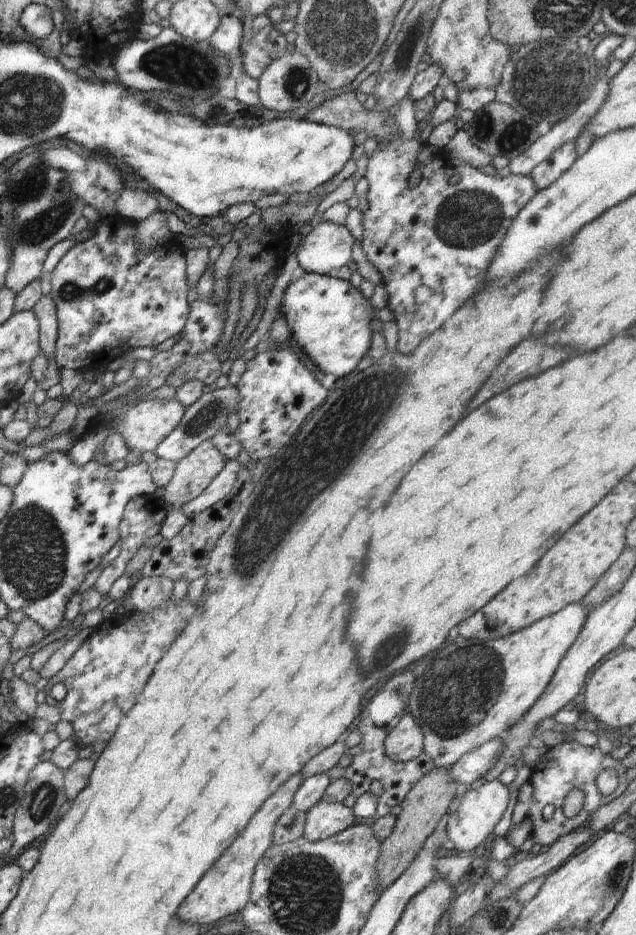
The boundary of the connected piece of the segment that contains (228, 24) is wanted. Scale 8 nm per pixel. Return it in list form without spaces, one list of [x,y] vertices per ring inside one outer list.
[[[236,14],[222,15],[218,28],[209,38],[208,42],[229,60],[239,56],[241,42],[243,42],[243,23],[242,18]]]

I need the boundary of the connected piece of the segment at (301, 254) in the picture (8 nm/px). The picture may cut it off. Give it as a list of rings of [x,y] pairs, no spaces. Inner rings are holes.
[[[317,223],[295,250],[299,269],[319,275],[334,274],[352,260],[354,241],[346,225]]]

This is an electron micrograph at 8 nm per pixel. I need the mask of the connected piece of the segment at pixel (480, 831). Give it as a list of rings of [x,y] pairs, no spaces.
[[[498,778],[484,781],[476,787],[472,786],[460,796],[458,806],[450,812],[446,825],[446,838],[452,840],[454,849],[459,854],[475,856],[475,852],[493,837],[494,826],[500,822],[500,818],[508,808],[510,798],[508,790],[507,781]]]

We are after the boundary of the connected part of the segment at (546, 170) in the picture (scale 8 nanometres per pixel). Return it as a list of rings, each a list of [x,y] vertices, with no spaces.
[[[576,142],[563,144],[548,159],[537,164],[529,174],[534,181],[537,192],[551,185],[563,172],[566,172],[576,158]]]

